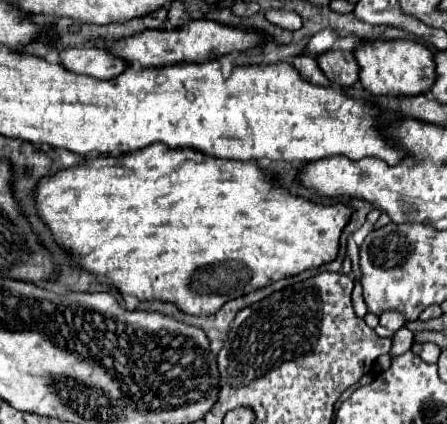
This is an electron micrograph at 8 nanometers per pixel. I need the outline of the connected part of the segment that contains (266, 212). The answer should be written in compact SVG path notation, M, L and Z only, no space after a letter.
M155 143L155 145L149 145L147 149L135 151L131 155L121 155L117 159L115 157L97 157L97 159L87 159L87 165L61 169L55 175L49 175L39 181L35 199L37 199L37 211L39 211L41 219L53 231L53 237L57 239L57 243L63 245L65 249L71 249L75 255L75 261L81 263L81 267L85 271L89 271L93 275L107 275L119 287L119 291L123 295L133 295L139 301L151 301L151 299L171 301L179 309L183 309L185 313L191 313L191 315L213 315L231 299L237 299L255 289L267 287L279 279L299 275L307 269L317 269L325 263L331 263L339 251L341 231L349 223L349 217L353 215L351 205L313 203L313 201L307 201L303 197L289 193L283 187L273 185L271 177L259 167L257 161L217 159L217 157L207 157L205 153L199 153L197 149L169 149L165 143Z

